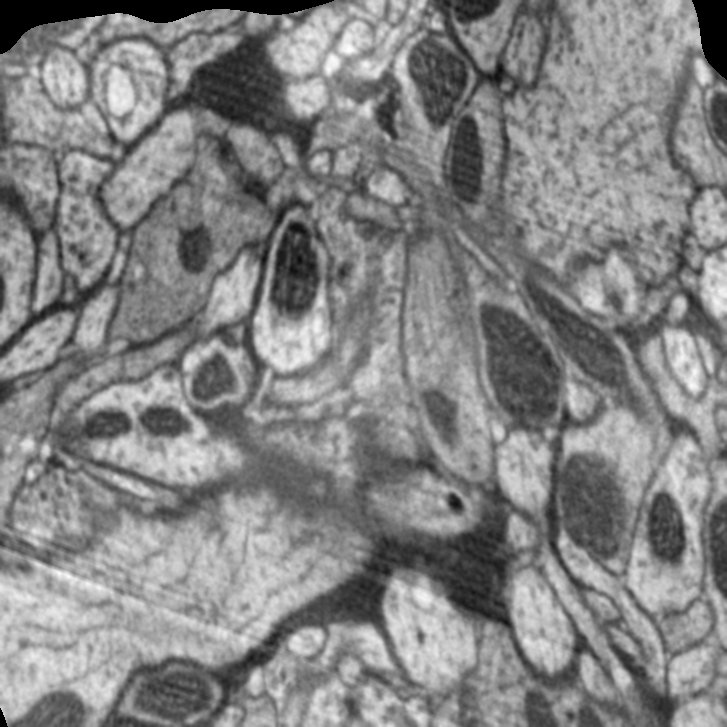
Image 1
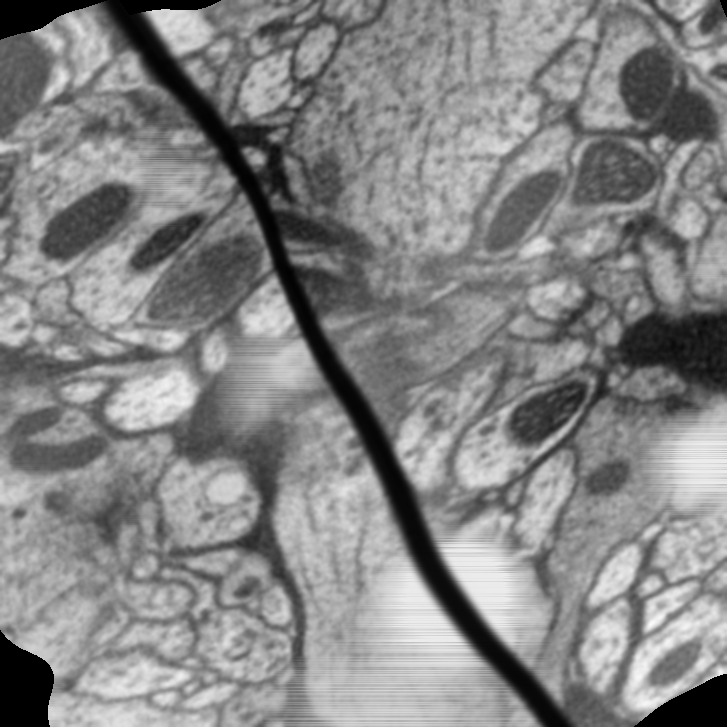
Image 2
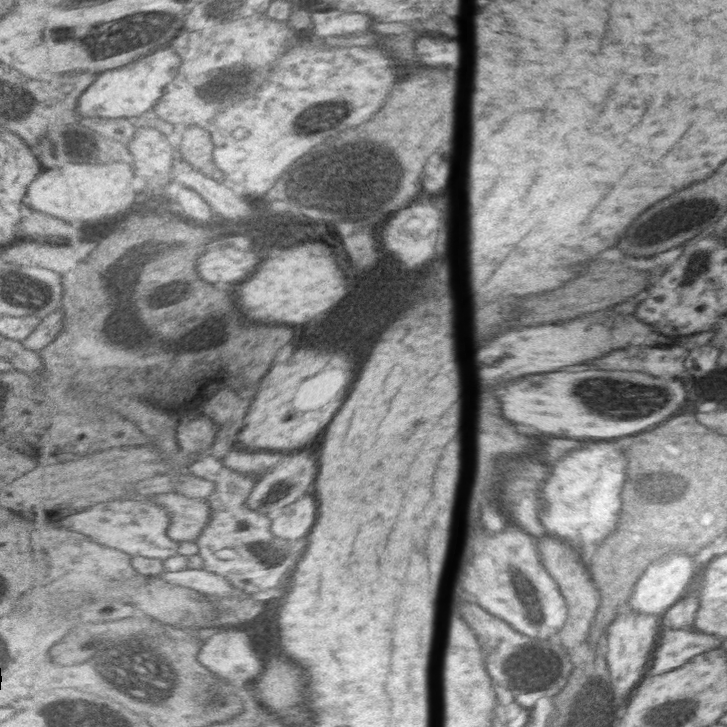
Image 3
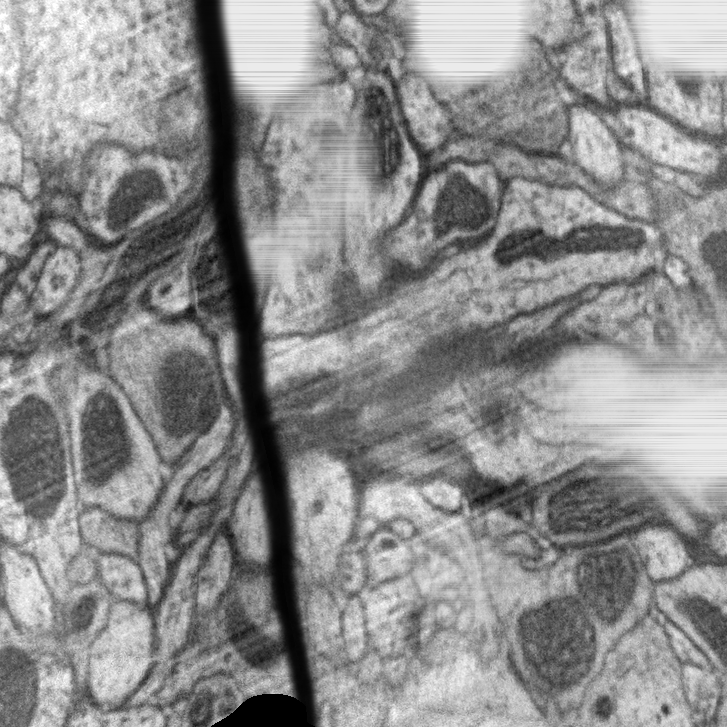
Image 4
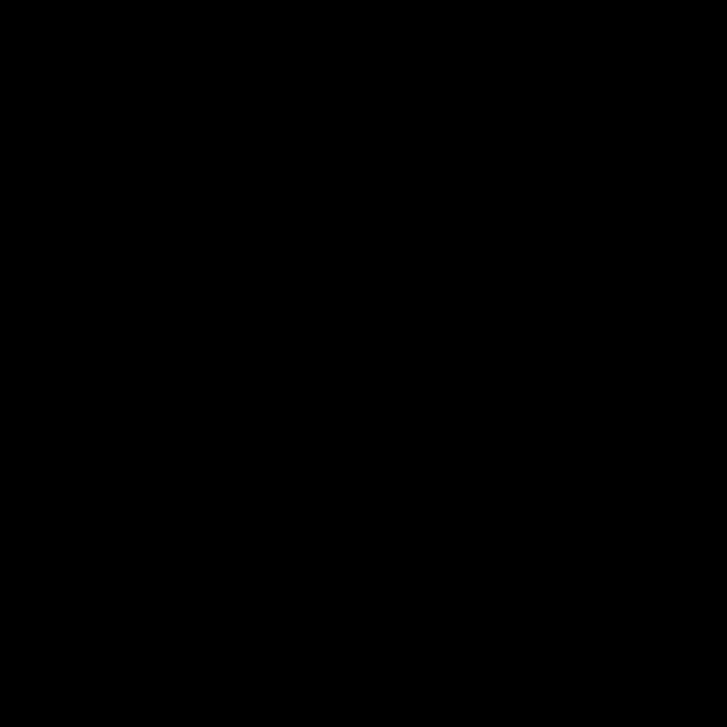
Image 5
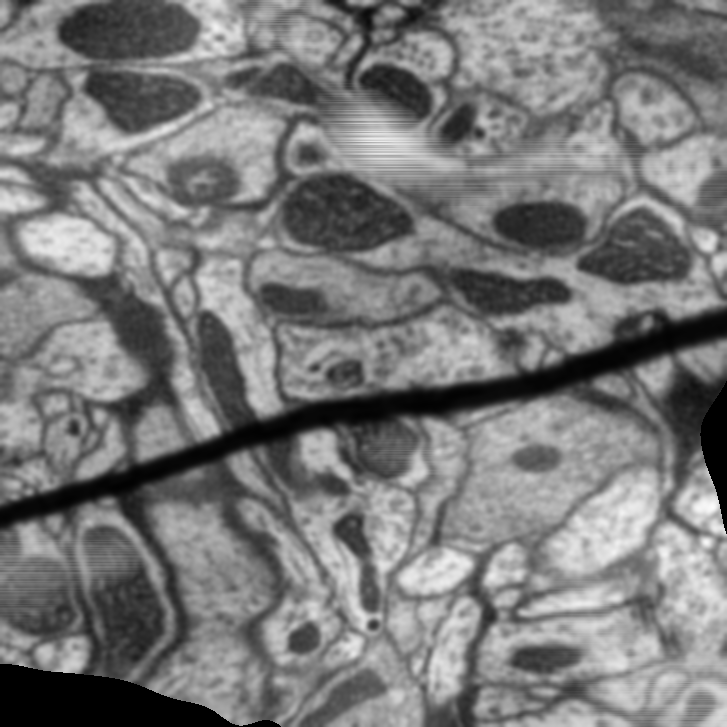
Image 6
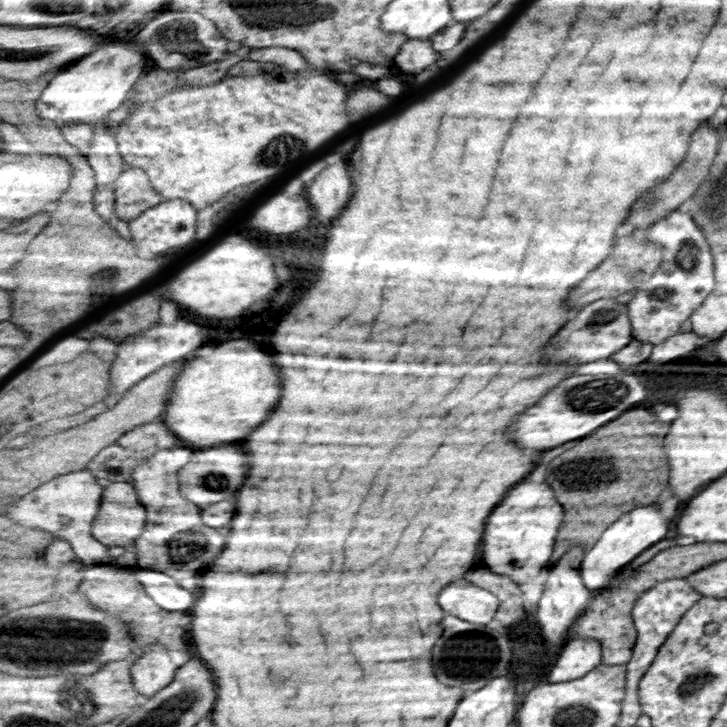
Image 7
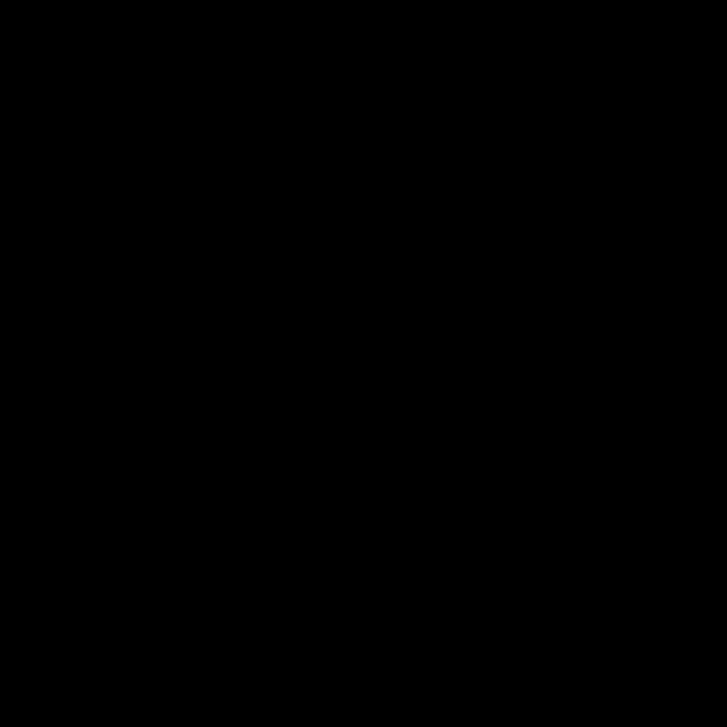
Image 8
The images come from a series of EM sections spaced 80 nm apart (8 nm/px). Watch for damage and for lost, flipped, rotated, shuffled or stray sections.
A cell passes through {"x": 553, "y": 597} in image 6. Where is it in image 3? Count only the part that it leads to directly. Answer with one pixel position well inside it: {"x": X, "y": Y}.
{"x": 677, "y": 647}

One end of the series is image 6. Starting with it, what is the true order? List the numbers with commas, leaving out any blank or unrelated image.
6, 4, 1, 2, 3, 7

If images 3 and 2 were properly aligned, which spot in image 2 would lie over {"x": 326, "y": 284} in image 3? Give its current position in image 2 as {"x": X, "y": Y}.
{"x": 193, "y": 380}

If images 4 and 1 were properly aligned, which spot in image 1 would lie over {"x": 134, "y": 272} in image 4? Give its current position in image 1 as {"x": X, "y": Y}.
{"x": 613, "y": 375}

